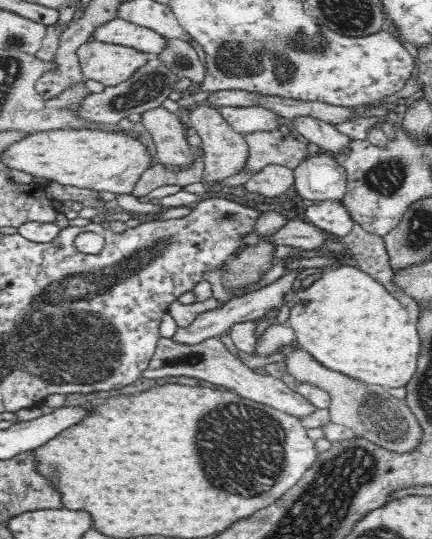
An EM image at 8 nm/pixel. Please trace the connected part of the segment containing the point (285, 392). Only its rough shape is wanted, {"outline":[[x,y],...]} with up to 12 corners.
{"outline":[[161,337],[141,375],[194,377],[297,417],[317,409],[278,378],[254,372],[219,338]]}

